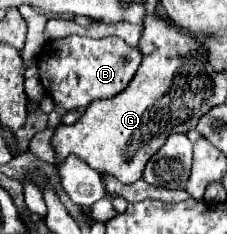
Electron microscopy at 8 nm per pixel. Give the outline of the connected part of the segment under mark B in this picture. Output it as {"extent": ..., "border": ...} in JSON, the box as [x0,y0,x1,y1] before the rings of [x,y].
{"extent":[38,37,142,111],"border":[[[64,37],[58,41],[46,43],[38,67],[40,81],[48,95],[66,111],[88,107],[96,99],[110,99],[126,89],[134,77],[142,53],[138,49],[128,49],[128,45],[118,37],[90,39],[90,37]]]}

